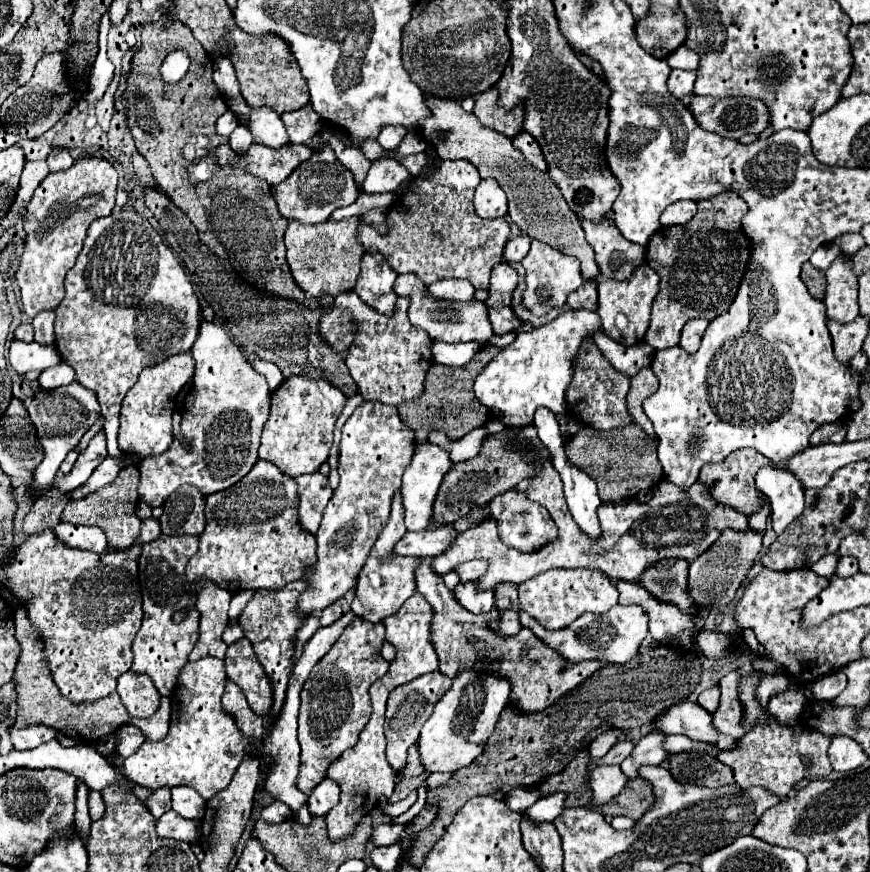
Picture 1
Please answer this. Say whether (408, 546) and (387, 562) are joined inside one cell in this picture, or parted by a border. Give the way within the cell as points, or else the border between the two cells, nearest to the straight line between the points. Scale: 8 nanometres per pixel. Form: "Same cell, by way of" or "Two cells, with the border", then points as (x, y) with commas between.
Two cells, with the border (407, 531), (406, 534), (404, 534), (404, 537), (394, 546), (393, 553), (398, 556), (418, 557), (421, 559)

